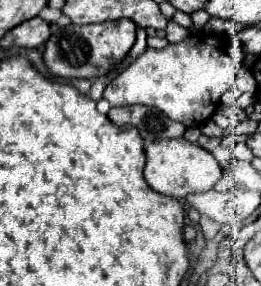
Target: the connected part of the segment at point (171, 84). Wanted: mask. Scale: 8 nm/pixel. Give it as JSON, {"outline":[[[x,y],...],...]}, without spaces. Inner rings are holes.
{"outline":[[[192,35],[182,43],[164,49],[146,49],[128,69],[124,69],[104,91],[112,107],[146,105],[156,107],[170,119],[186,127],[202,125],[220,105],[222,95],[234,87],[234,75],[242,67],[244,51],[240,45],[222,45],[214,35]]]}

